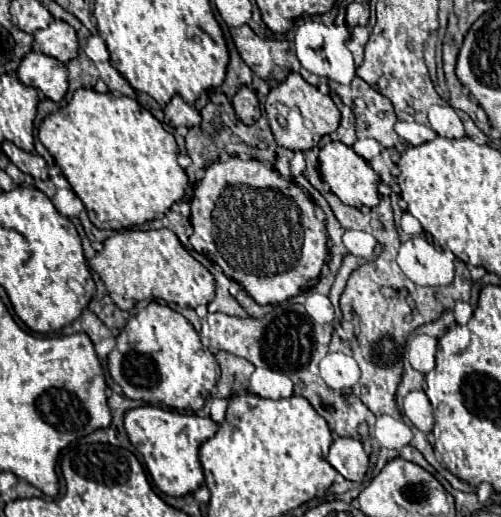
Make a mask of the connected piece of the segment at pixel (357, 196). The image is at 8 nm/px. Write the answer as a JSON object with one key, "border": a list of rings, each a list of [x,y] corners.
{"border":[[[329,142],[321,148],[319,152],[319,172],[323,182],[331,188],[333,194],[339,196],[341,202],[355,206],[355,208],[373,208],[379,204],[379,176],[377,172],[369,166],[367,160],[355,154],[351,146],[345,146],[343,142]]]}

